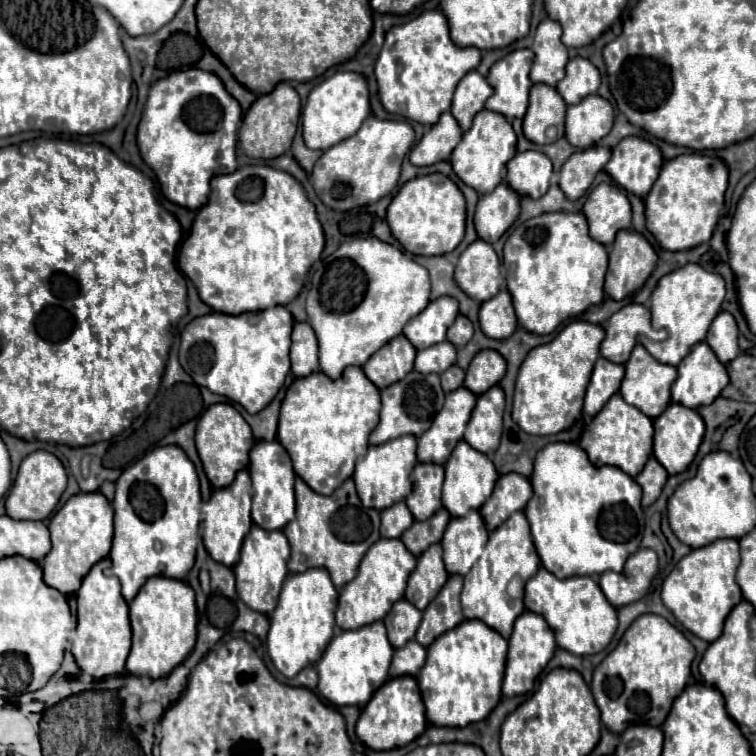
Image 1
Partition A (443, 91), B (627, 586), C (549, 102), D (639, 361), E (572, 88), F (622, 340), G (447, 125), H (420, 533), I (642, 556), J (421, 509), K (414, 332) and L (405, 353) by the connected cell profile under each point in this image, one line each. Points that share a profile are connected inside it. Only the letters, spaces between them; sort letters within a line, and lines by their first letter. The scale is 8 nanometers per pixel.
A
B I
C
D
E
F
G
H
J
K
L

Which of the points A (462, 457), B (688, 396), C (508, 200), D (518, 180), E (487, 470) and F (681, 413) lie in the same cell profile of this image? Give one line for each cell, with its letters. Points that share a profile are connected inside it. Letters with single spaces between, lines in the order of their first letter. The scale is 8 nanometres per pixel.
A E
B
C
D
F

